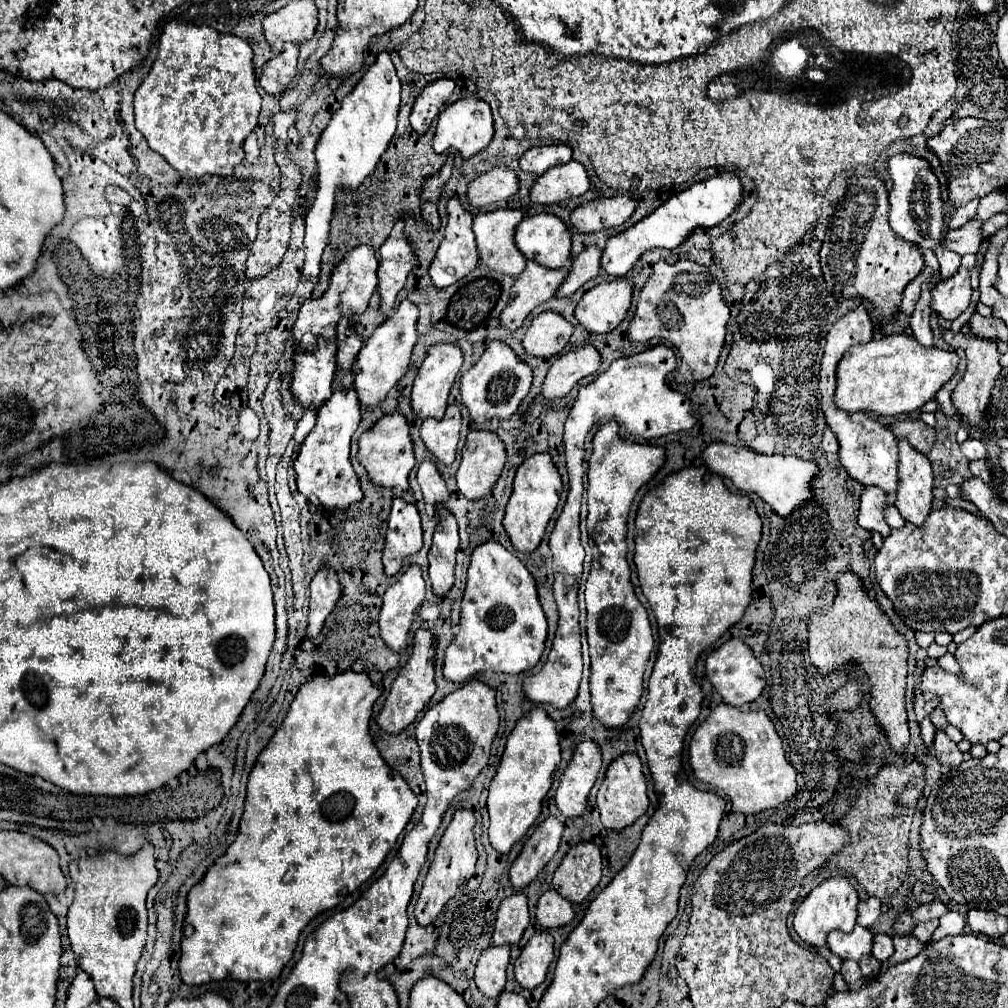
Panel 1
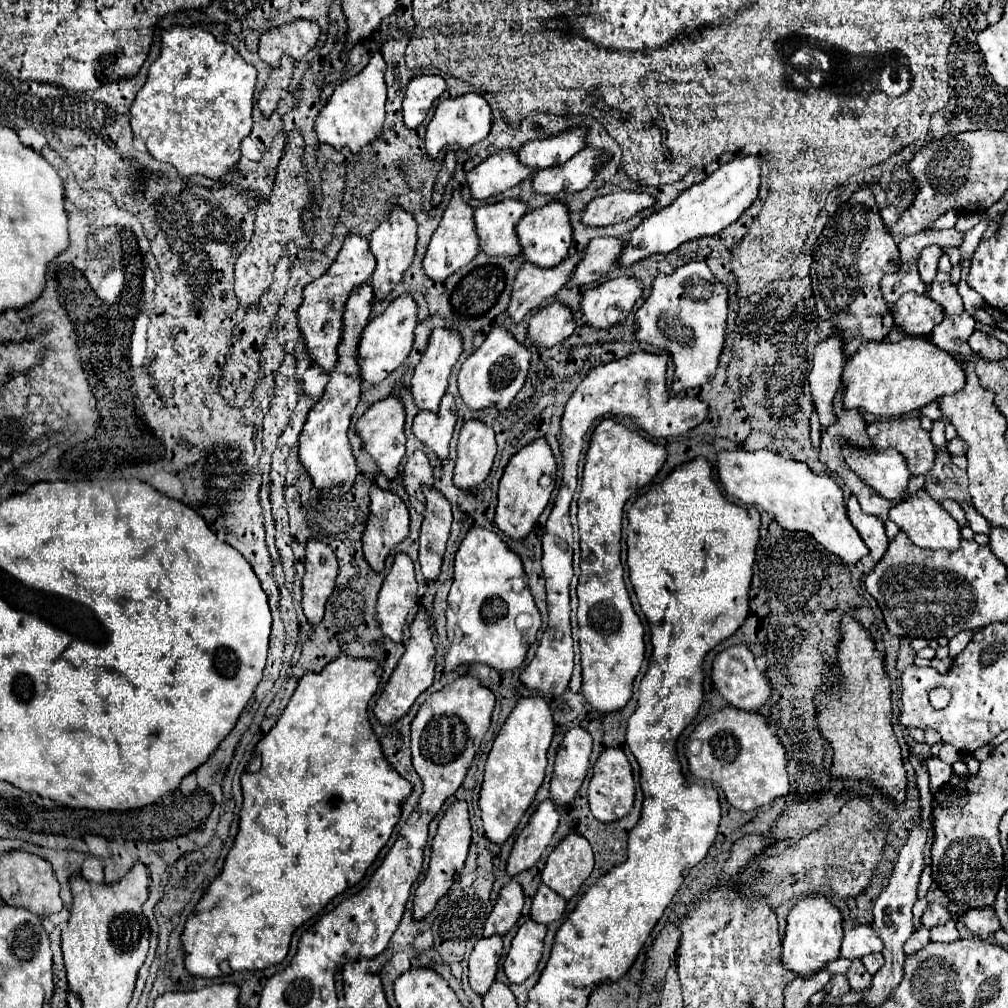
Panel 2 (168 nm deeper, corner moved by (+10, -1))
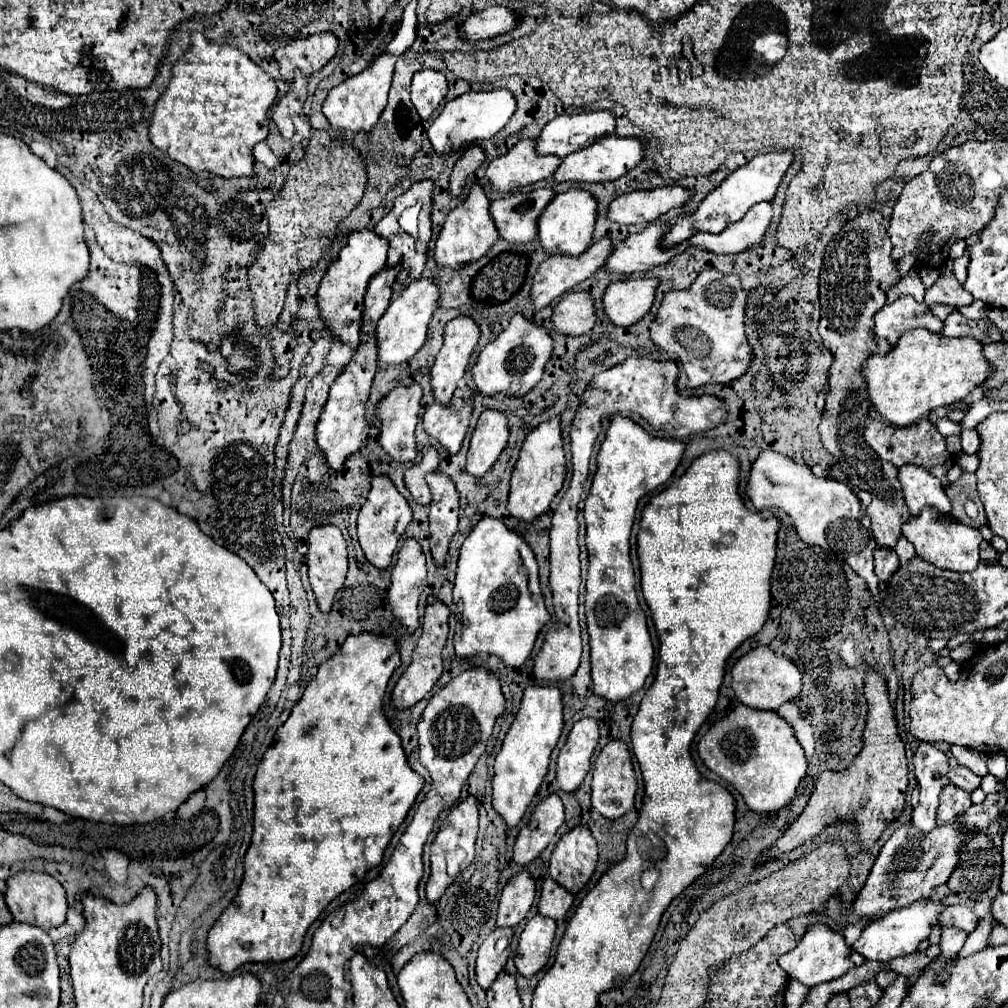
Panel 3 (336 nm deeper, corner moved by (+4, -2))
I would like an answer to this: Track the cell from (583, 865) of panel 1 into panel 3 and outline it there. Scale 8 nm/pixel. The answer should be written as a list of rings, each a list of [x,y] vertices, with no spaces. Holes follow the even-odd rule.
[[[574,827],[556,845],[550,857],[550,877],[570,893],[578,893],[592,877],[598,847],[588,827]]]

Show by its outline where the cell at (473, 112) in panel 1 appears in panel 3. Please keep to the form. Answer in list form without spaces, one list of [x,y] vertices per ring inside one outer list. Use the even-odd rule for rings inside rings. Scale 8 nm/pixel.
[[[506,89],[468,91],[444,105],[442,113],[434,119],[434,123],[428,129],[428,139],[434,147],[434,151],[438,155],[446,157],[452,151],[460,151],[470,143],[492,139],[510,121],[514,111],[516,111],[516,99]]]

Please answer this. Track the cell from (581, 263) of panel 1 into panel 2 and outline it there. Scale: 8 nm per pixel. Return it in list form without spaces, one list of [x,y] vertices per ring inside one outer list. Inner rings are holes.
[[[594,238],[582,252],[582,260],[568,286],[584,286],[596,282],[602,274],[608,274],[618,264],[618,254],[622,254],[624,242],[624,238]]]

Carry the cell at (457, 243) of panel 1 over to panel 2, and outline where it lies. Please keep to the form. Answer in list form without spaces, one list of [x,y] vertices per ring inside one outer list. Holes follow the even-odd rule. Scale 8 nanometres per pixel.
[[[454,190],[452,200],[440,220],[440,226],[436,228],[436,232],[432,234],[432,240],[428,244],[426,258],[424,258],[424,272],[432,280],[442,282],[450,274],[454,274],[462,266],[466,266],[478,254],[478,250],[480,250],[480,246],[478,246],[478,234],[476,234],[476,226],[474,226],[474,208],[462,200],[460,190]]]

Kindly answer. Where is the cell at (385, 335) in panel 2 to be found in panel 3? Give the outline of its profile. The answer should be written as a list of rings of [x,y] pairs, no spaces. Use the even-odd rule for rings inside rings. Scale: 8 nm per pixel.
[[[424,277],[412,281],[398,297],[394,297],[384,317],[376,325],[378,361],[384,365],[398,365],[412,359],[426,341],[426,329],[436,307],[438,307],[438,287],[432,279]]]

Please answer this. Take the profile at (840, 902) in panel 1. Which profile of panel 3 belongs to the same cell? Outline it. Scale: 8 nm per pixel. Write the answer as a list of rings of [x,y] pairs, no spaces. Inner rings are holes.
[[[812,923],[806,927],[806,933],[802,935],[802,939],[798,941],[796,949],[784,953],[778,963],[780,967],[792,977],[792,979],[798,979],[800,983],[808,985],[808,987],[816,987],[820,983],[826,983],[826,981],[832,981],[832,979],[838,979],[840,975],[844,975],[848,969],[854,967],[852,959],[852,949],[848,947],[846,939],[836,933],[834,929],[830,929],[826,923]]]

